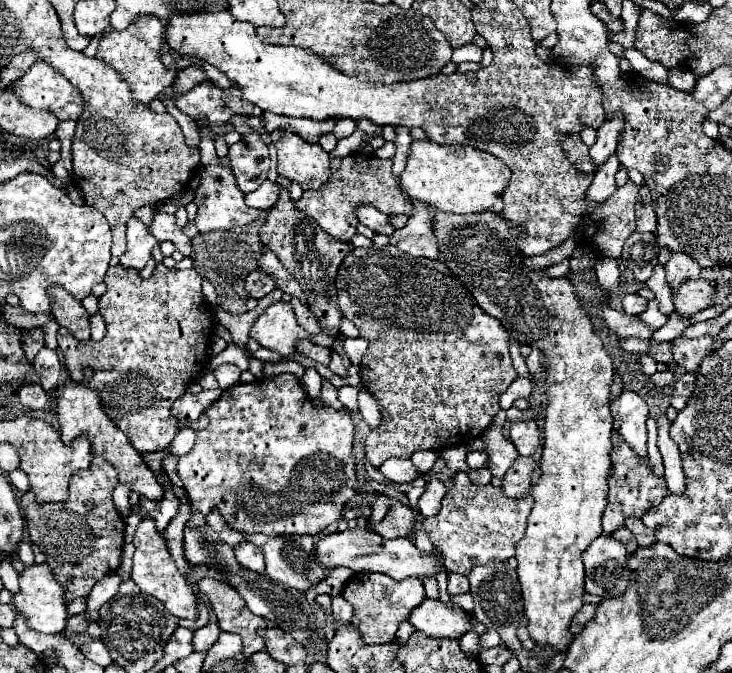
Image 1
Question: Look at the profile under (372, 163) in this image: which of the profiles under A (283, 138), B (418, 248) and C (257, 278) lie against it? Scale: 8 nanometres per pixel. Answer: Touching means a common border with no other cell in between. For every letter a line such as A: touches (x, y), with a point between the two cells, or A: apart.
A: touches (325, 182)
B: touches (412, 207)
C: apart

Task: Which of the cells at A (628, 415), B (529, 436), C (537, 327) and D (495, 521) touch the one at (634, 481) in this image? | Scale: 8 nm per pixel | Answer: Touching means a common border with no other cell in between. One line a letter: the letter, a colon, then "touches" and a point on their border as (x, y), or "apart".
A: touches (629, 445)
B: apart
C: touches (607, 482)
D: apart

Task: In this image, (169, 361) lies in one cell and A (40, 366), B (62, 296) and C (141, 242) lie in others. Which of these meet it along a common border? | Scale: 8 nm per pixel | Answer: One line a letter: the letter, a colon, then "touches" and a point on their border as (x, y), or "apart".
A: touches (61, 360)
B: touches (73, 336)
C: touches (128, 267)

